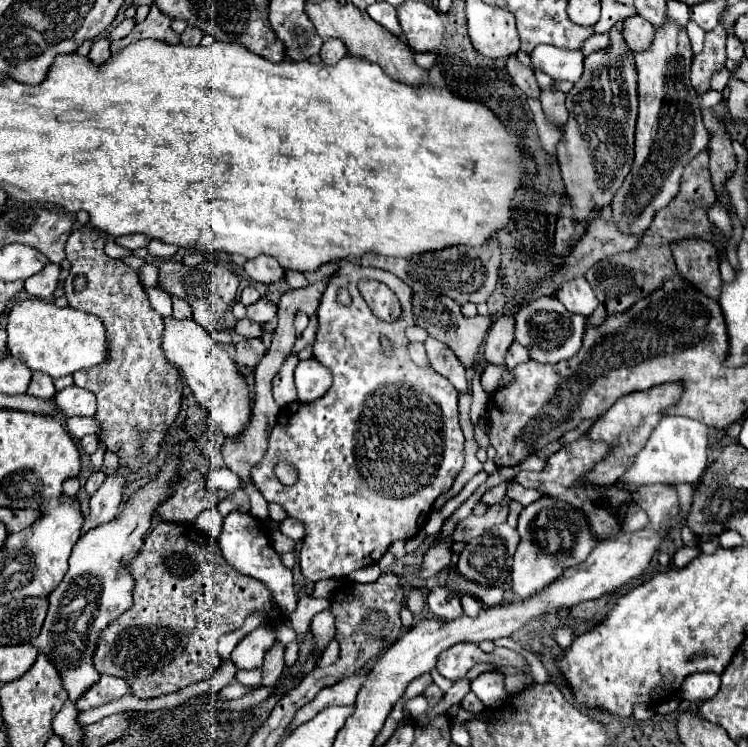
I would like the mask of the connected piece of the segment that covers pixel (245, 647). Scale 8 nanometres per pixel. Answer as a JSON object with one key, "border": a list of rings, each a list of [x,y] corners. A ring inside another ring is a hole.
{"border":[[[260,625],[256,631],[246,635],[236,645],[236,649],[232,651],[230,659],[234,661],[236,669],[246,669],[246,671],[260,669],[264,653],[272,647],[274,641],[276,641],[274,631],[270,627],[266,627],[266,625]]]}

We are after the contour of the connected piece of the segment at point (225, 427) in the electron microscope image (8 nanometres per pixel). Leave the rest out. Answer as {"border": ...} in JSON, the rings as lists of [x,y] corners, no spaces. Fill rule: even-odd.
{"border":[[[166,317],[162,343],[166,359],[180,369],[188,387],[196,393],[196,401],[207,411],[208,423],[216,425],[226,439],[238,439],[252,417],[252,399],[248,383],[230,355],[212,341],[202,325],[190,319],[178,321],[174,317]]]}

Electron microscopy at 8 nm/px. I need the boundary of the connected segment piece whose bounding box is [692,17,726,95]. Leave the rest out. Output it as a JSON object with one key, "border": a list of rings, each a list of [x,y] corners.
{"border":[[[720,17],[720,25],[714,31],[708,31],[704,37],[704,49],[700,55],[694,57],[692,63],[692,87],[702,95],[706,91],[710,91],[710,79],[714,73],[718,73],[720,69],[724,69],[726,63],[726,29],[722,25],[722,17]]]}

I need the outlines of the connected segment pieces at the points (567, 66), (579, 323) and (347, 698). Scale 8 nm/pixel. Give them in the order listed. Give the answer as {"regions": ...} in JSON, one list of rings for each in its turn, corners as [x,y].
{"regions":[[[[538,45],[532,53],[532,67],[544,71],[554,81],[578,81],[582,77],[582,51],[568,51],[550,45]]],[[[540,297],[514,313],[514,339],[524,345],[530,351],[530,359],[538,363],[558,363],[576,355],[582,347],[584,331],[586,319],[566,311],[556,297]]],[[[364,669],[362,673],[354,673],[354,675],[346,677],[346,681],[340,681],[338,685],[322,689],[310,703],[306,703],[302,709],[298,709],[298,715],[294,715],[294,721],[290,723],[288,731],[294,731],[302,723],[310,721],[324,707],[330,707],[330,705],[352,705],[356,701],[358,689],[362,687],[362,681],[364,681],[366,673],[368,671]]]]}

